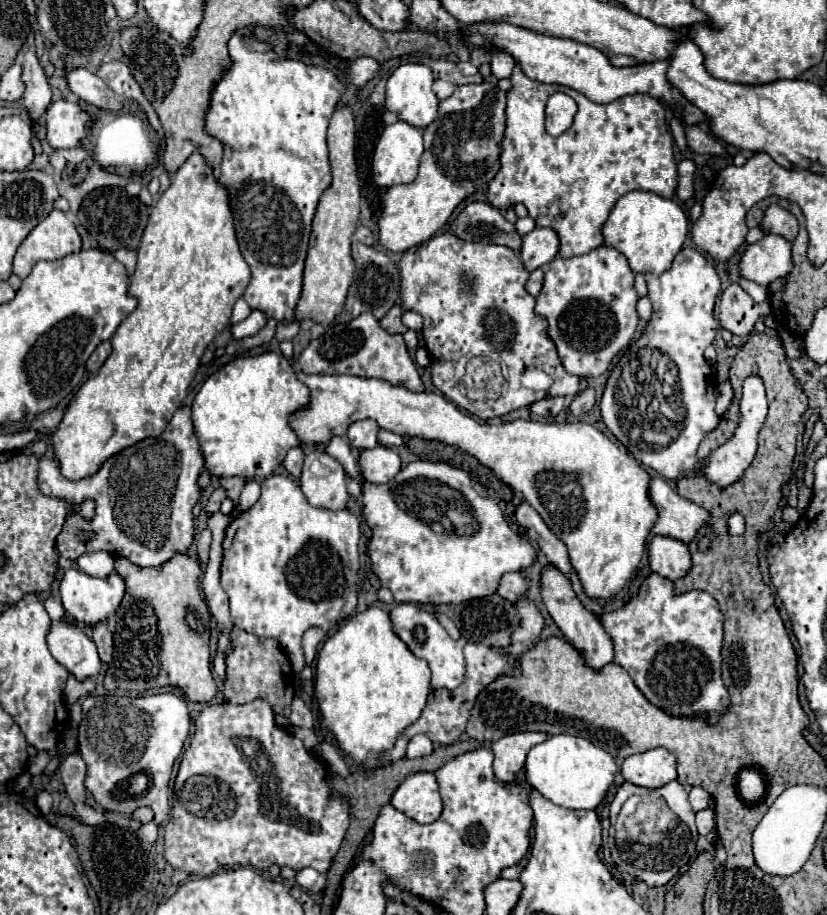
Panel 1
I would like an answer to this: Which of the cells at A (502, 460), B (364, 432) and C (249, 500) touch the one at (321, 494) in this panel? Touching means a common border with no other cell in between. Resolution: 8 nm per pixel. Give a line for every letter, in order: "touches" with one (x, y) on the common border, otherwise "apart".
A: touches (316, 446)
B: apart
C: apart

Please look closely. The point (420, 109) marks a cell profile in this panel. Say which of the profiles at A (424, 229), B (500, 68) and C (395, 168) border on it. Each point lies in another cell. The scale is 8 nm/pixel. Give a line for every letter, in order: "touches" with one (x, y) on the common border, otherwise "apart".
A: touches (435, 118)
B: apart
C: touches (408, 123)

